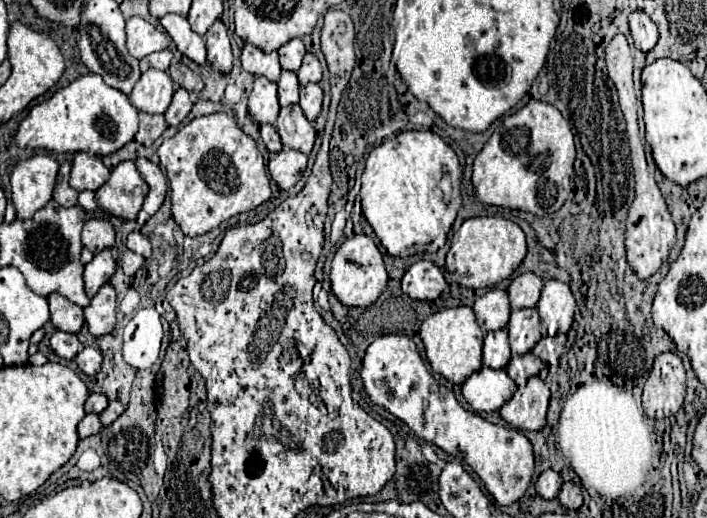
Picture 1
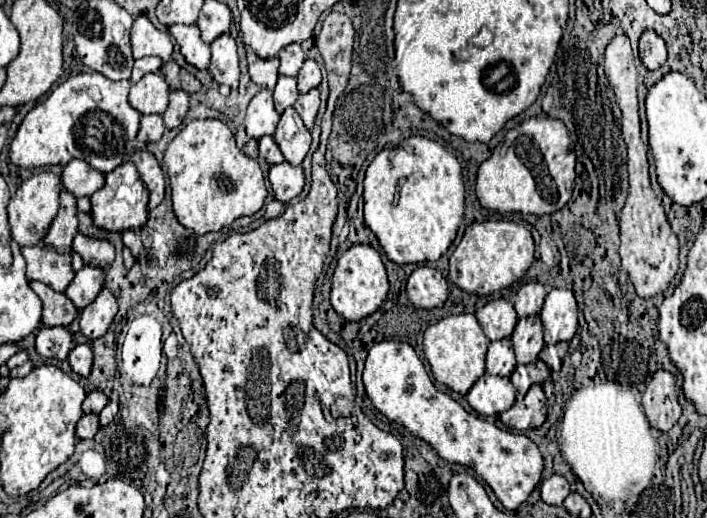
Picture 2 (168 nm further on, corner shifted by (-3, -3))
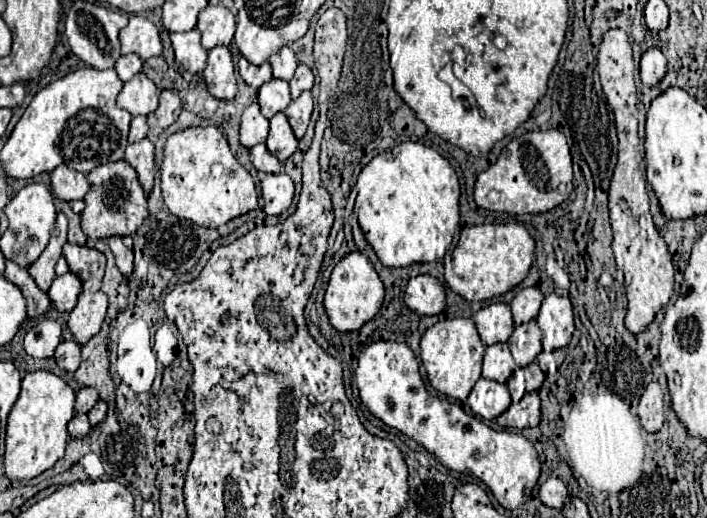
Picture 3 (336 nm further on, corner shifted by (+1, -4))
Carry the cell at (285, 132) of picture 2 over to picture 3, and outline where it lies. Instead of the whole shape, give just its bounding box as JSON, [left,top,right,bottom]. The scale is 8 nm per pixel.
[267,113,297,163]

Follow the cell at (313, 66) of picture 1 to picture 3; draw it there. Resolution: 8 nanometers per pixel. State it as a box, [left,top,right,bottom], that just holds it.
[289,65,313,99]

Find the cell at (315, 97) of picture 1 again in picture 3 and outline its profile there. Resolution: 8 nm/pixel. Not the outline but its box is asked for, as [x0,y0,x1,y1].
[283,91,313,139]

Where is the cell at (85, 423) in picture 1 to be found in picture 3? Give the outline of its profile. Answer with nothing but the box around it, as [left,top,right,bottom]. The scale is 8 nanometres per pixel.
[67,413,91,439]

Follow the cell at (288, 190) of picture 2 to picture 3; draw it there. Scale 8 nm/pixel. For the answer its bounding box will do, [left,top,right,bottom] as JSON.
[261,173,293,215]

